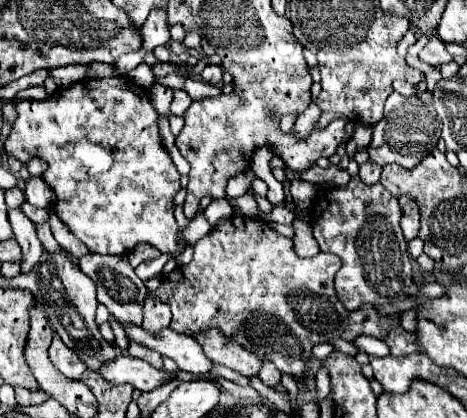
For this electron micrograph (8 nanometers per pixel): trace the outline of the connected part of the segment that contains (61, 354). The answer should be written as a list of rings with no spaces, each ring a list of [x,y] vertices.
[[[55,334],[51,348],[49,348],[49,358],[53,362],[53,366],[67,378],[79,380],[81,374],[87,370],[87,366],[83,366],[83,360],[69,348],[63,344],[63,340]]]

